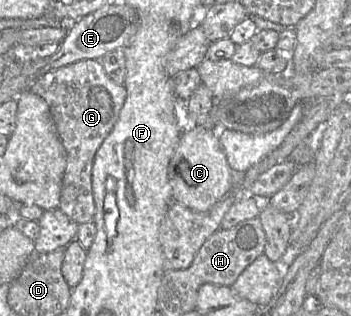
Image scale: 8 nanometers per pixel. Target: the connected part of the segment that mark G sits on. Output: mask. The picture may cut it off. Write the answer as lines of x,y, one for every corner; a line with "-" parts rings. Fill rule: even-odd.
82,60
48,72
28,89
43,98
67,154
58,209
78,225
93,222
96,206
92,191
95,154
118,120
126,89
115,84
99,60

